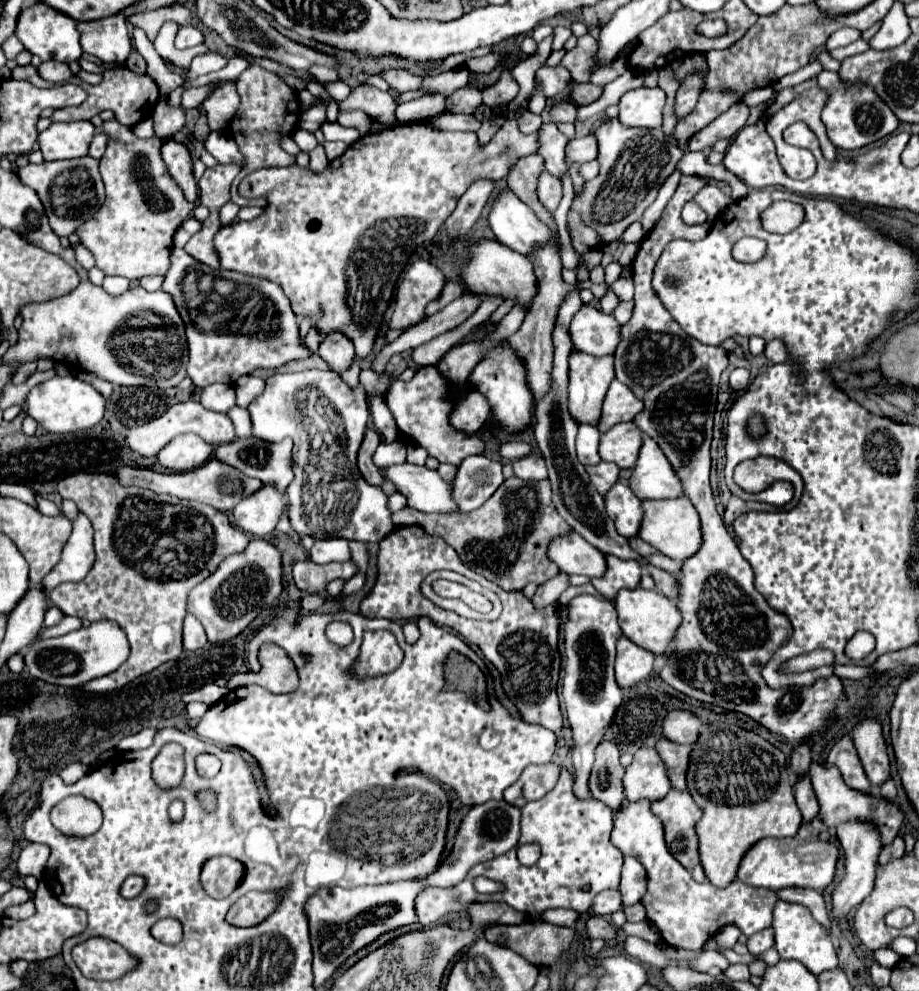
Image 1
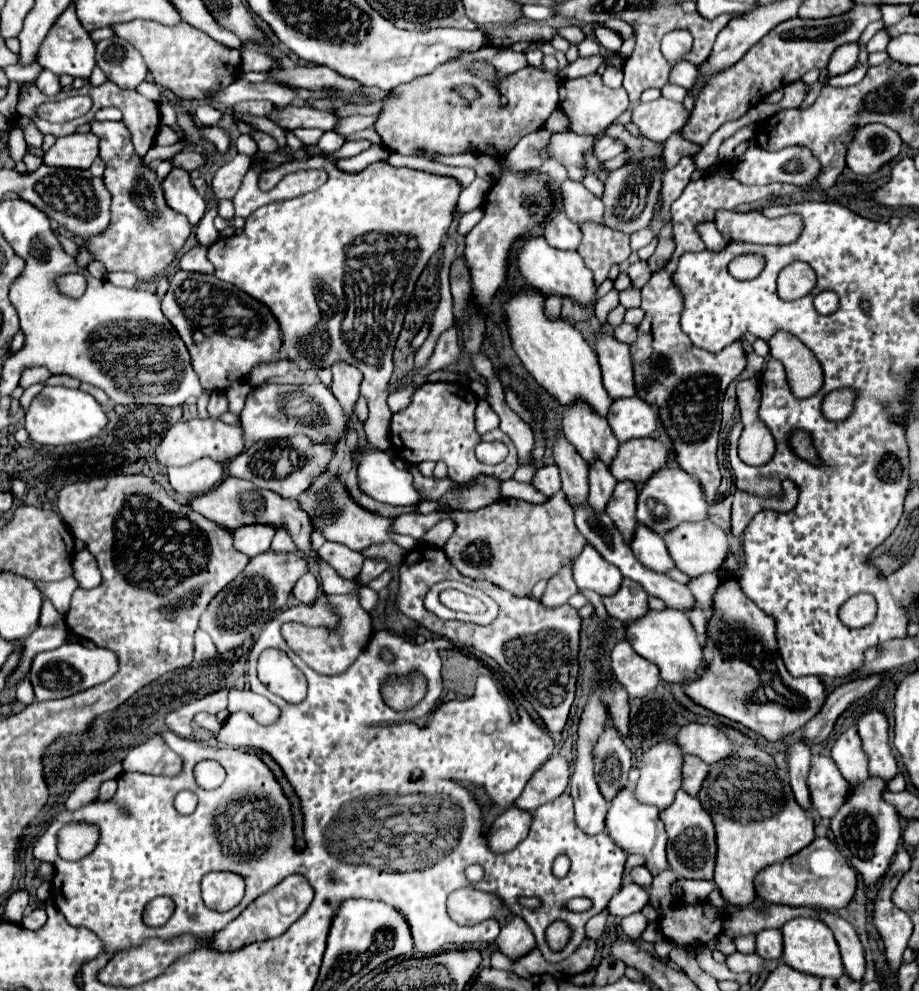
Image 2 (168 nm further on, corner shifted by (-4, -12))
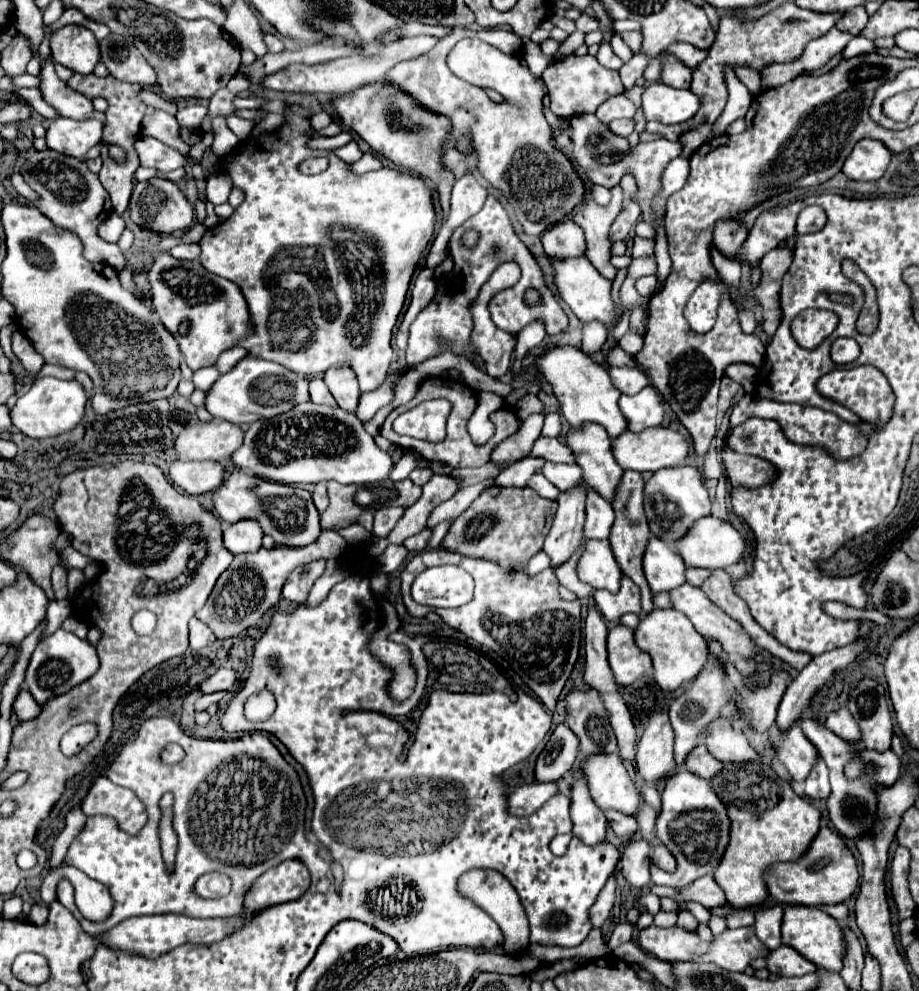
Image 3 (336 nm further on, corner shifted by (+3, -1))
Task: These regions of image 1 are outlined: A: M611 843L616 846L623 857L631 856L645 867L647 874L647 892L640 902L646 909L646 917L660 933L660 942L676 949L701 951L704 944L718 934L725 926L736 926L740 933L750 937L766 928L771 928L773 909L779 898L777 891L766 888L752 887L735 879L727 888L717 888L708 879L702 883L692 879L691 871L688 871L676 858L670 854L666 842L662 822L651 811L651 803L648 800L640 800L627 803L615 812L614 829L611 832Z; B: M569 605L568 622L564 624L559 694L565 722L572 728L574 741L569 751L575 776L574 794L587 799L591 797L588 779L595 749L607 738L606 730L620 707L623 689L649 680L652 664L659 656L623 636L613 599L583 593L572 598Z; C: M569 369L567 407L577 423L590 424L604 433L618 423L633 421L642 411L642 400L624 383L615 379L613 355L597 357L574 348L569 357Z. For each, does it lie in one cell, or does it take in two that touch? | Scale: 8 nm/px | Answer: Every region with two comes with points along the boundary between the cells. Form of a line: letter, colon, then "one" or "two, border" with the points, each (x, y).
A: one
B: two, border (622, 634), (617, 639), (614, 657), (614, 679), (622, 689)
C: two, border (614, 379), (610, 382), (602, 400), (600, 415), (596, 422), (597, 426)

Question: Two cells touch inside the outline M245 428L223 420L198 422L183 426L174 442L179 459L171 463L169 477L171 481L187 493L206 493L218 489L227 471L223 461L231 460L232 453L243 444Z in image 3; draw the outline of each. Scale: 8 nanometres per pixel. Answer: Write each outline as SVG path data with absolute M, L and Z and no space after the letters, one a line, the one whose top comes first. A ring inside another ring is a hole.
M223 420L198 422L183 426L174 442L182 461L231 460L232 453L243 444L245 428Z
M177 459L169 467L171 481L187 493L206 493L218 489L227 471L218 461L182 461Z

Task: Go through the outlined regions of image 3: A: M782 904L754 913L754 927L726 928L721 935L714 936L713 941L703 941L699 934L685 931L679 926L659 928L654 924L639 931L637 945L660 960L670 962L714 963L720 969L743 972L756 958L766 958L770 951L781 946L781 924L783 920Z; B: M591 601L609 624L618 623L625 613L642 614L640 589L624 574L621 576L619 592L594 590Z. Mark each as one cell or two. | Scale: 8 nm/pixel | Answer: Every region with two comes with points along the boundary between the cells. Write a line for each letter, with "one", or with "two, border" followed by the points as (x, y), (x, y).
A: two, border (753, 927), (754, 935), (769, 951)
B: one

